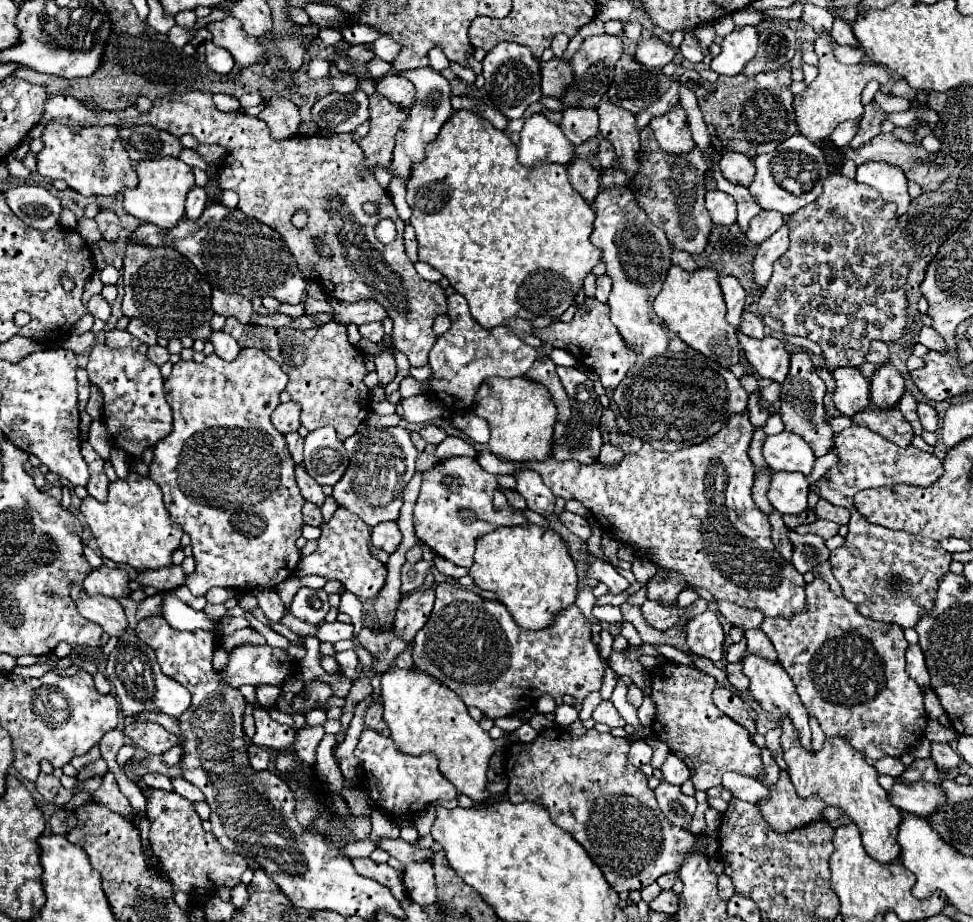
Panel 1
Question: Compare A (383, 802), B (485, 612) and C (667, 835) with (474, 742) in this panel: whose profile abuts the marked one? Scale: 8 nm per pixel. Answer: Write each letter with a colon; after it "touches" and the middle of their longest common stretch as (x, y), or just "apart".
A: touches (424, 752)
B: touches (442, 683)
C: touches (507, 784)

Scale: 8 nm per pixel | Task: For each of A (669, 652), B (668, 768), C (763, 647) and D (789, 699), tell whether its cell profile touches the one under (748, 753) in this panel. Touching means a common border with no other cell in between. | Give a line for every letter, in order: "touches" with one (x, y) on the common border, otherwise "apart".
A: touches (682, 663)
B: touches (683, 762)
C: apart
D: apart

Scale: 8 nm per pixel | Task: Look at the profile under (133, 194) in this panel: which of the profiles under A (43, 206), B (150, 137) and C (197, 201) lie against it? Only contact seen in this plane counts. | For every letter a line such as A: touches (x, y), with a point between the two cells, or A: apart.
A: apart
B: touches (158, 158)
C: touches (185, 199)

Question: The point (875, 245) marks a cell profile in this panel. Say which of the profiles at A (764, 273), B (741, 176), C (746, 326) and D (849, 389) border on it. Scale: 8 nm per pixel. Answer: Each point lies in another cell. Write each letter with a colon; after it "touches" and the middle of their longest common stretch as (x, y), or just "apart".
A: touches (781, 255)
B: apart
C: touches (762, 320)
D: touches (844, 366)

